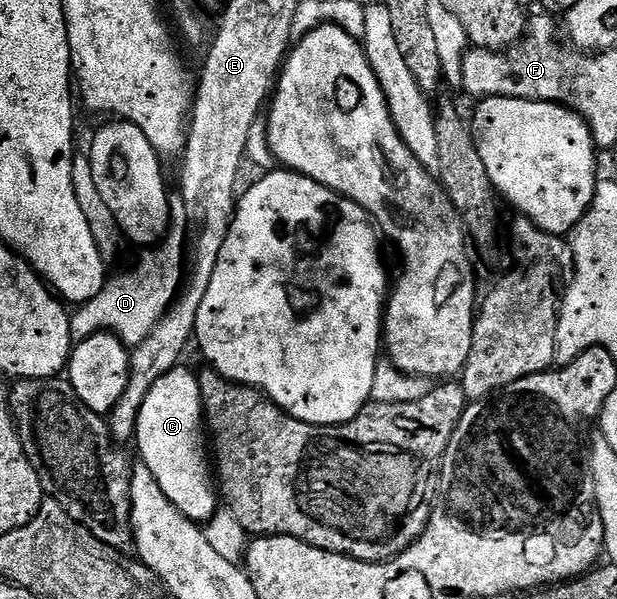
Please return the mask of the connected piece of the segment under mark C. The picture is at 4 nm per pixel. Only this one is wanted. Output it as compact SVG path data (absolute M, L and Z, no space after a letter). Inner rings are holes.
M186 366L172 368L155 386L139 410L135 445L140 463L155 474L155 482L189 520L206 522L219 507L211 452L207 447L207 428L203 423L201 381Z

